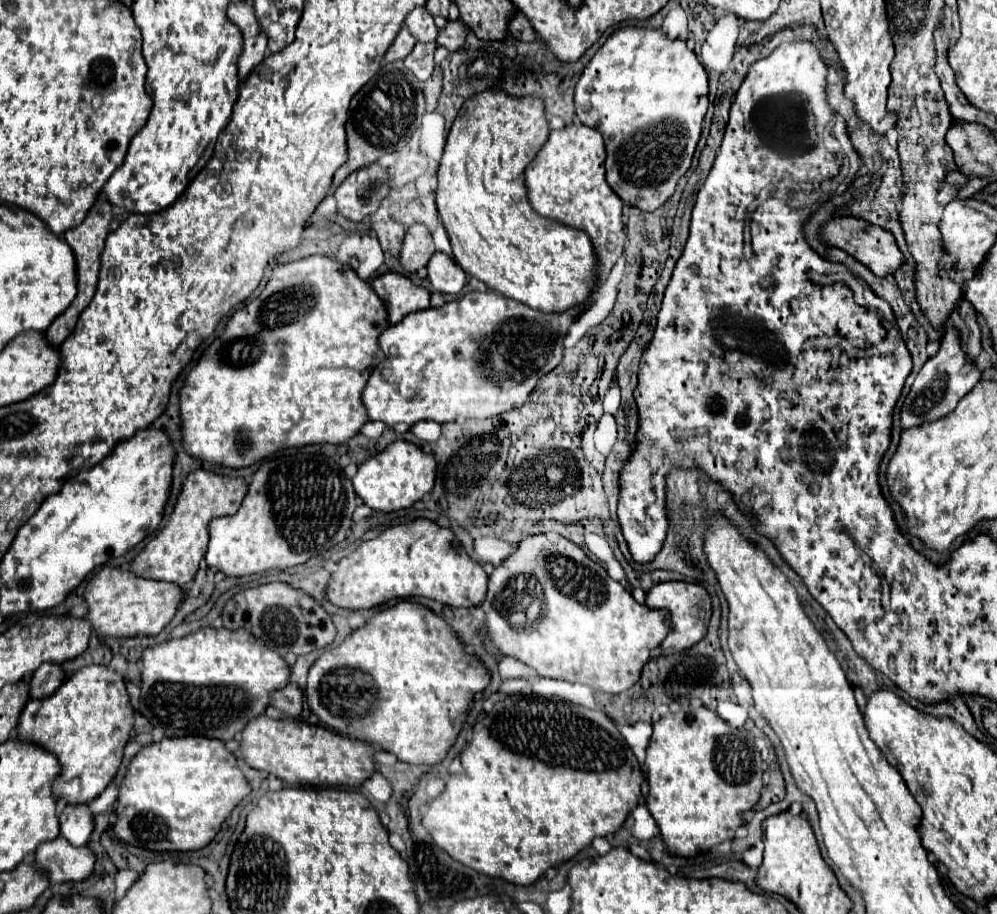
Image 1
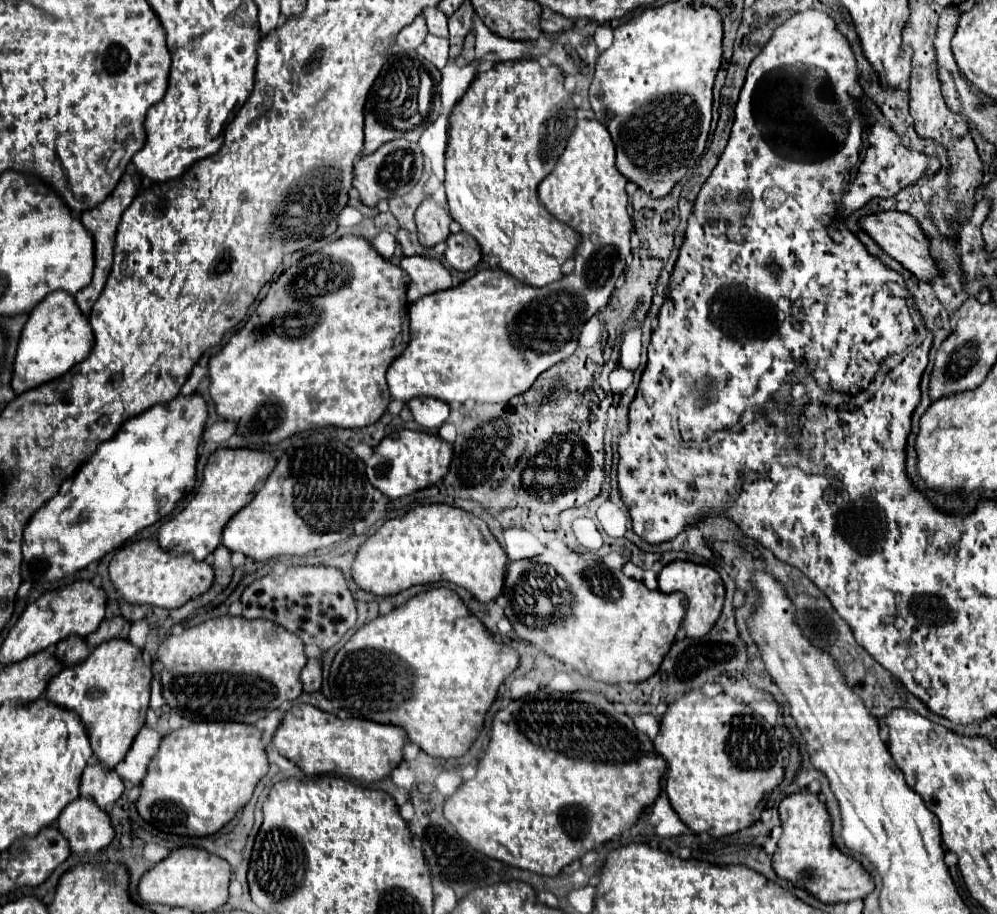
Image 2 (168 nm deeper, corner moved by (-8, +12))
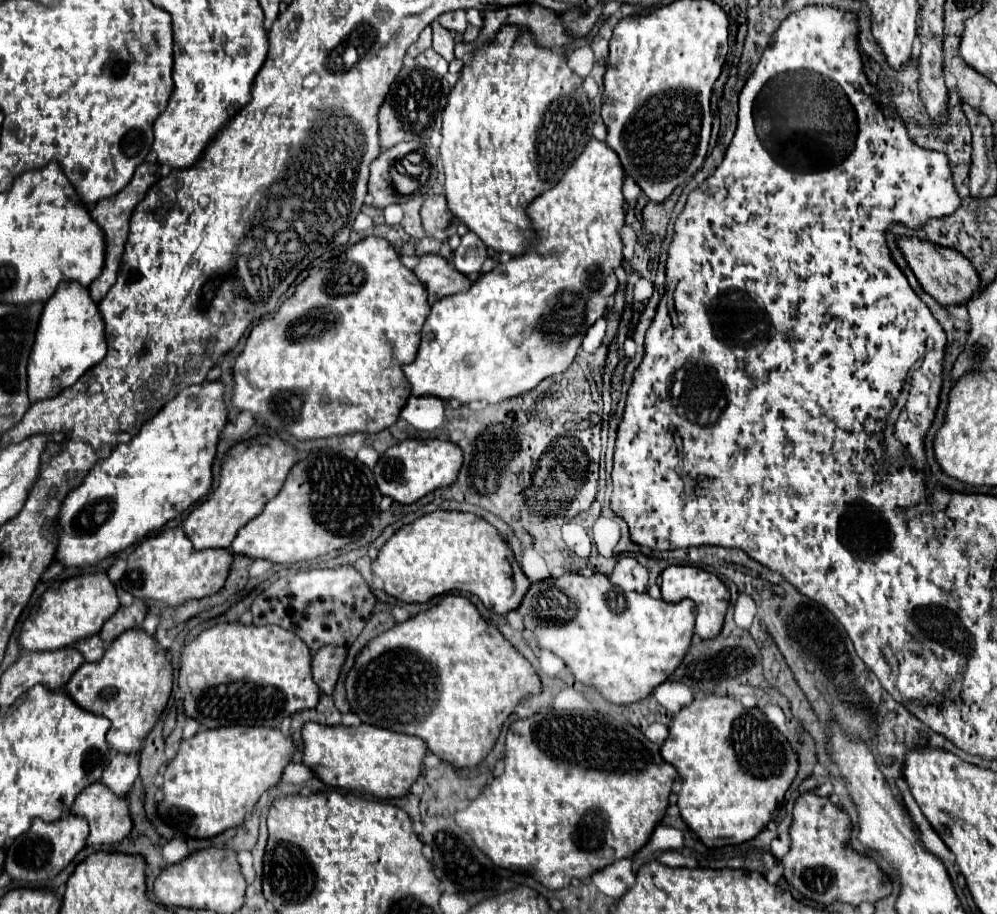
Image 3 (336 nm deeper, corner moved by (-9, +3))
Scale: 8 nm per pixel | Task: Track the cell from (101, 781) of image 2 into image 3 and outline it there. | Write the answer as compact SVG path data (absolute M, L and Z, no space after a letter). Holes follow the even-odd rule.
M115 754L105 766L99 782L107 786L115 796L123 798L131 790L137 776L139 776L139 756Z

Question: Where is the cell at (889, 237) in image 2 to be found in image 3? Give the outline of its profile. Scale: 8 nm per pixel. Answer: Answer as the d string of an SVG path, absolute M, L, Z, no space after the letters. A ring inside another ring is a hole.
M897 236L895 240L897 240L897 246L899 246L903 258L907 260L907 264L911 266L919 284L923 286L923 290L927 294L931 294L941 306L967 302L971 298L971 294L975 294L979 290L979 274L975 272L971 262L967 258L963 258L963 254L959 254L951 248L943 248L939 244L915 238L915 236Z

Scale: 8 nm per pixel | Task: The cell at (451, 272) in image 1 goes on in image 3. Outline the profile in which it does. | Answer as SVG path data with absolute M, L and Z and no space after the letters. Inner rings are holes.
M467 232L461 238L459 248L453 252L453 266L465 276L473 276L481 272L481 266L487 258L489 250L483 246L483 242L475 234Z

